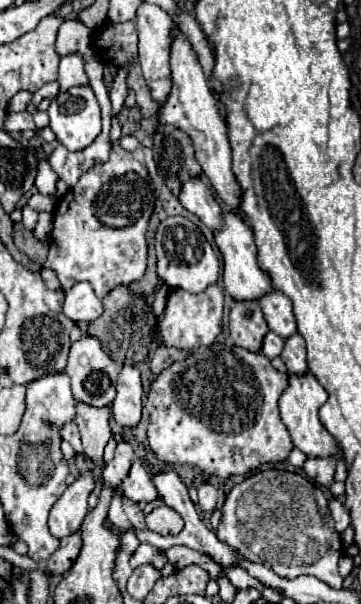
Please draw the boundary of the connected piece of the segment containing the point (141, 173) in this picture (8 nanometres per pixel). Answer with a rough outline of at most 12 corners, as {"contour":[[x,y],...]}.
{"contour":[[114,145],[58,201],[44,267],[100,299],[146,269],[154,185]]}

